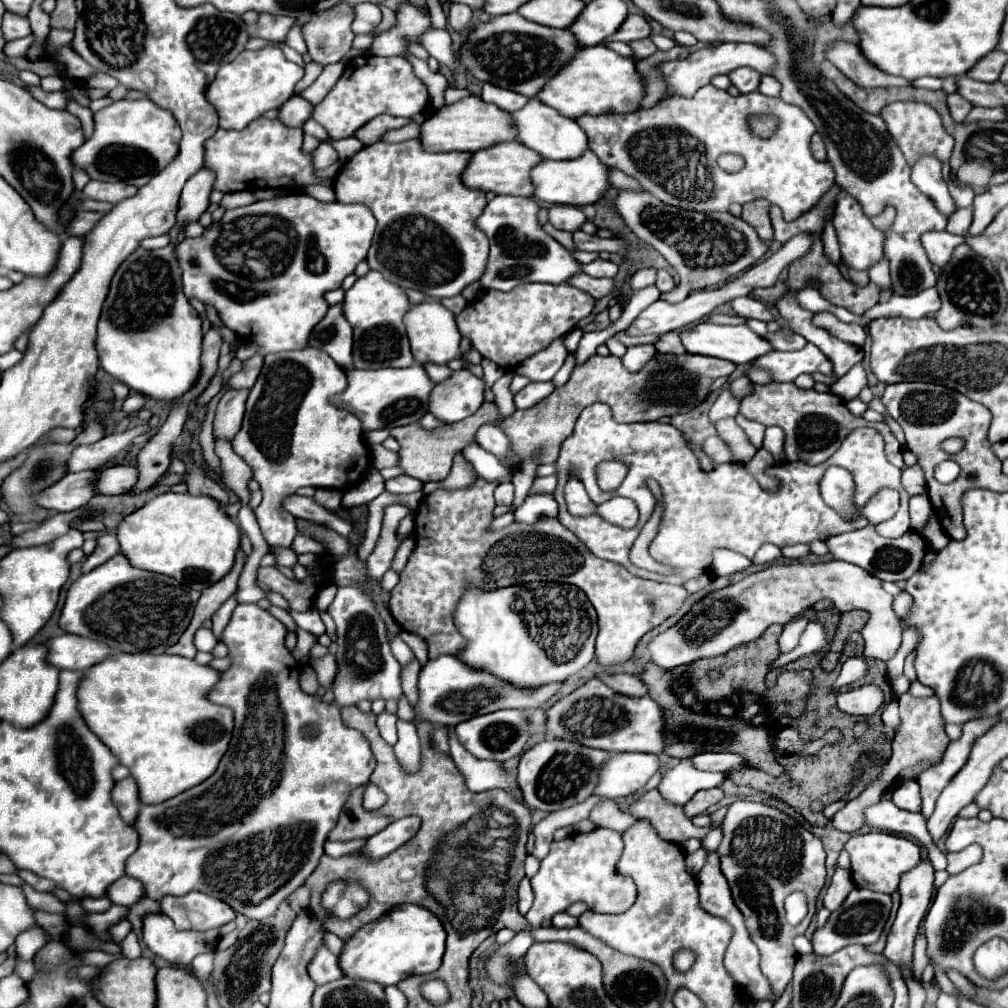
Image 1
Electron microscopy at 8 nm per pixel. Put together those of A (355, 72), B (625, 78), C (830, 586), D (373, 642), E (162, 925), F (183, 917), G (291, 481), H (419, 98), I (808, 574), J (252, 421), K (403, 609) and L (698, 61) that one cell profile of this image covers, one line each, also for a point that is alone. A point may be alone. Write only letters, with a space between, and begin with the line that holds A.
A H
B
C I
D
E
F
G J
K
L

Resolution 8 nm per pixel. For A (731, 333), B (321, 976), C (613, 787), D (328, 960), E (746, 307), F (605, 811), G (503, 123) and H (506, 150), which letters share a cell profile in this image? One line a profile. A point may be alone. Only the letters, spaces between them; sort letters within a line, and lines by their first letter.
A
B D
C
E
F
G
H

